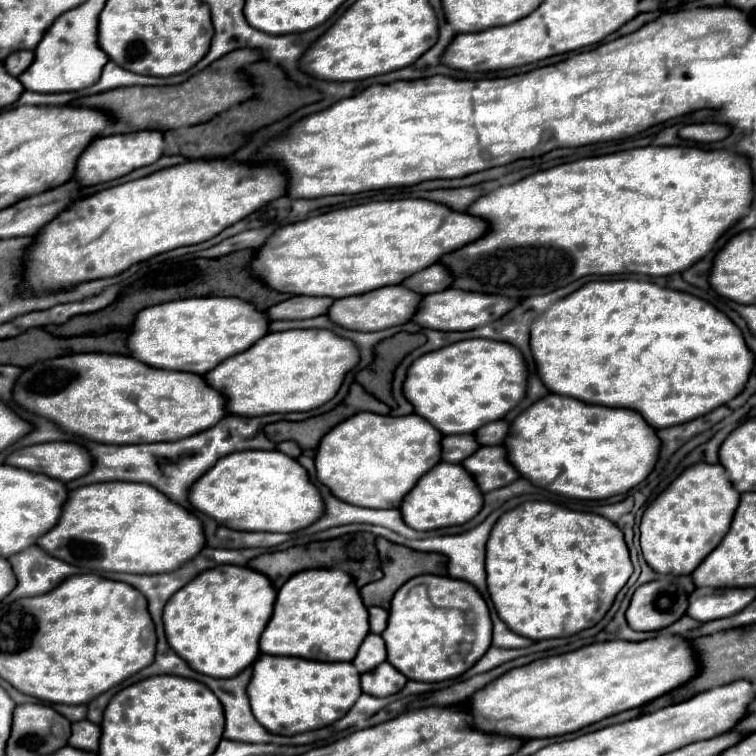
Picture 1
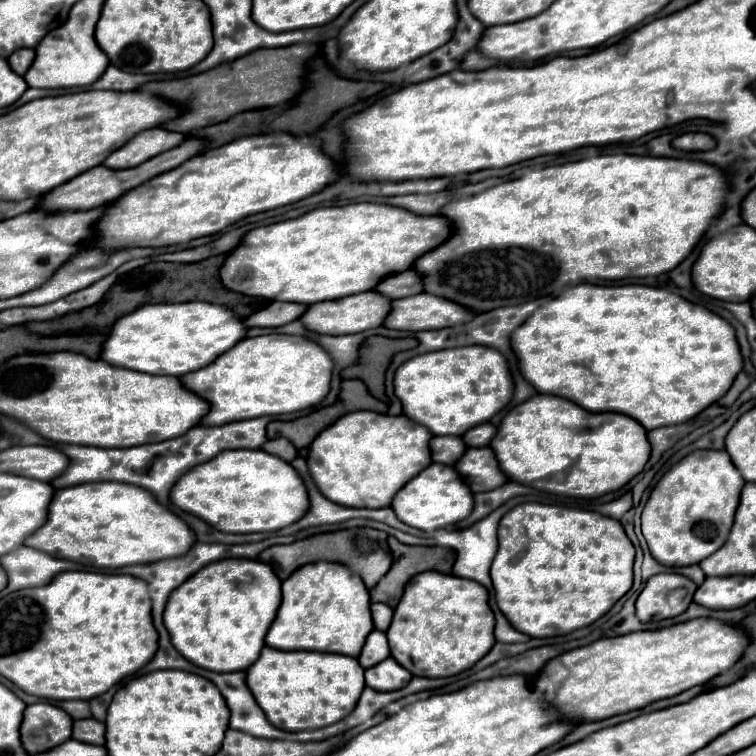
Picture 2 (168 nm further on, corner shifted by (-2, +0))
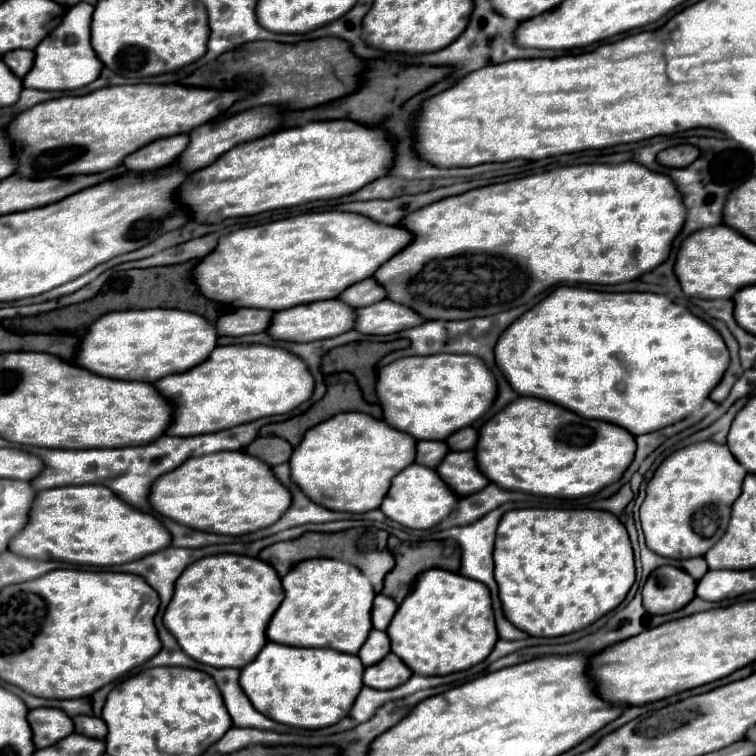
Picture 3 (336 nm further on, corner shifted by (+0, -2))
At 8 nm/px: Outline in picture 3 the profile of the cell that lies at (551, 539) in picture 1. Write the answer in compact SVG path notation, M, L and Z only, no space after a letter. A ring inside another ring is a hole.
M522 508L510 510L502 516L500 524L498 524L498 534L496 534L496 546L494 546L494 578L498 582L498 596L502 602L502 610L504 616L520 630L528 632L530 636L562 636L562 634L570 634L576 630L582 630L586 626L590 626L592 622L596 622L598 618L602 618L604 614L608 614L610 610L614 610L628 594L628 590L634 584L634 554L632 554L632 546L628 540L628 532L624 528L624 524L610 512L602 512L602 510L594 509L560 509L560 508Z

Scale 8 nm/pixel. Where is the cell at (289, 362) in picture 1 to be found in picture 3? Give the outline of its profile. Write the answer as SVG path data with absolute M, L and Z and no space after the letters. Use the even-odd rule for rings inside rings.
M266 344L218 346L210 360L204 360L198 368L166 376L154 382L154 386L172 404L178 404L178 416L174 416L174 424L168 428L168 434L174 436L218 432L234 424L246 424L240 420L288 414L314 394L314 378L306 362L284 348Z

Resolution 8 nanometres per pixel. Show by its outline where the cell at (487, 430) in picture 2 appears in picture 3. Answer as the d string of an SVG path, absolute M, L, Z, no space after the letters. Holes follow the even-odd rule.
M462 428L446 444L450 444L450 450L472 450L478 442L478 432L474 428Z

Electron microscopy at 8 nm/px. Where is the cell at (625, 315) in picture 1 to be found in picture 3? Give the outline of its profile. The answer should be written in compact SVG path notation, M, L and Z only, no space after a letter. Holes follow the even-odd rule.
M558 286L542 302L512 322L496 344L496 364L520 396L556 402L586 418L600 418L640 436L696 412L720 384L728 366L728 348L708 322L652 292L594 292L576 286Z

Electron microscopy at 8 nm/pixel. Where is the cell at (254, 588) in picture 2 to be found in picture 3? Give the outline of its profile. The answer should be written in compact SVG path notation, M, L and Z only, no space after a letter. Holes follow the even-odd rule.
M216 554L206 556L198 560L198 564L192 564L182 572L182 576L176 582L174 596L166 608L164 614L164 626L170 630L170 634L176 638L182 652L196 662L214 666L214 668L238 668L242 670L250 660L258 656L258 652L264 648L266 640L266 628L276 612L278 604L282 602L282 584L280 576L270 568L266 562L258 562L258 558L240 556L240 554Z

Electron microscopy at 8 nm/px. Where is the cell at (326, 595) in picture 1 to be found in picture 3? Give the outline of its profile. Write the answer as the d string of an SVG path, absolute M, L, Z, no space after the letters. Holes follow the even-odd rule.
M314 558L296 564L284 578L284 600L268 626L268 640L296 648L334 648L358 654L372 630L370 610L374 590L358 568L330 558Z

